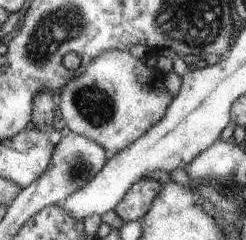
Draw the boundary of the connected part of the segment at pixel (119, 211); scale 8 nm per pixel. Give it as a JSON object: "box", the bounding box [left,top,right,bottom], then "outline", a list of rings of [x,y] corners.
{"box":[113,179,162,223],"outline":[[[153,179],[139,180],[113,210],[124,223],[142,220],[151,209],[162,183]]]}

